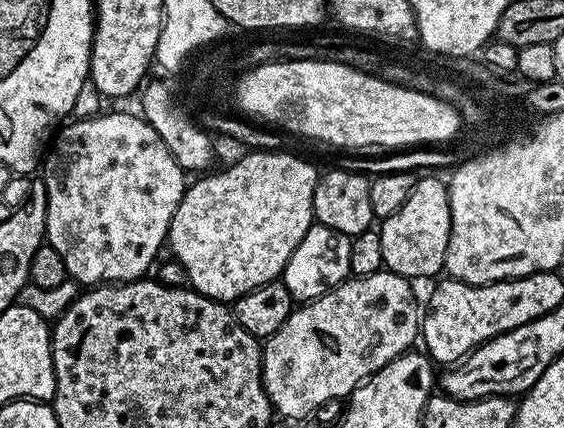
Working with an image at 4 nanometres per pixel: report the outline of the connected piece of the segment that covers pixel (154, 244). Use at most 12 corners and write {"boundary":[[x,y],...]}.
{"boundary":[[140,115],[64,125],[45,240],[81,286],[142,279],[186,173]]}

